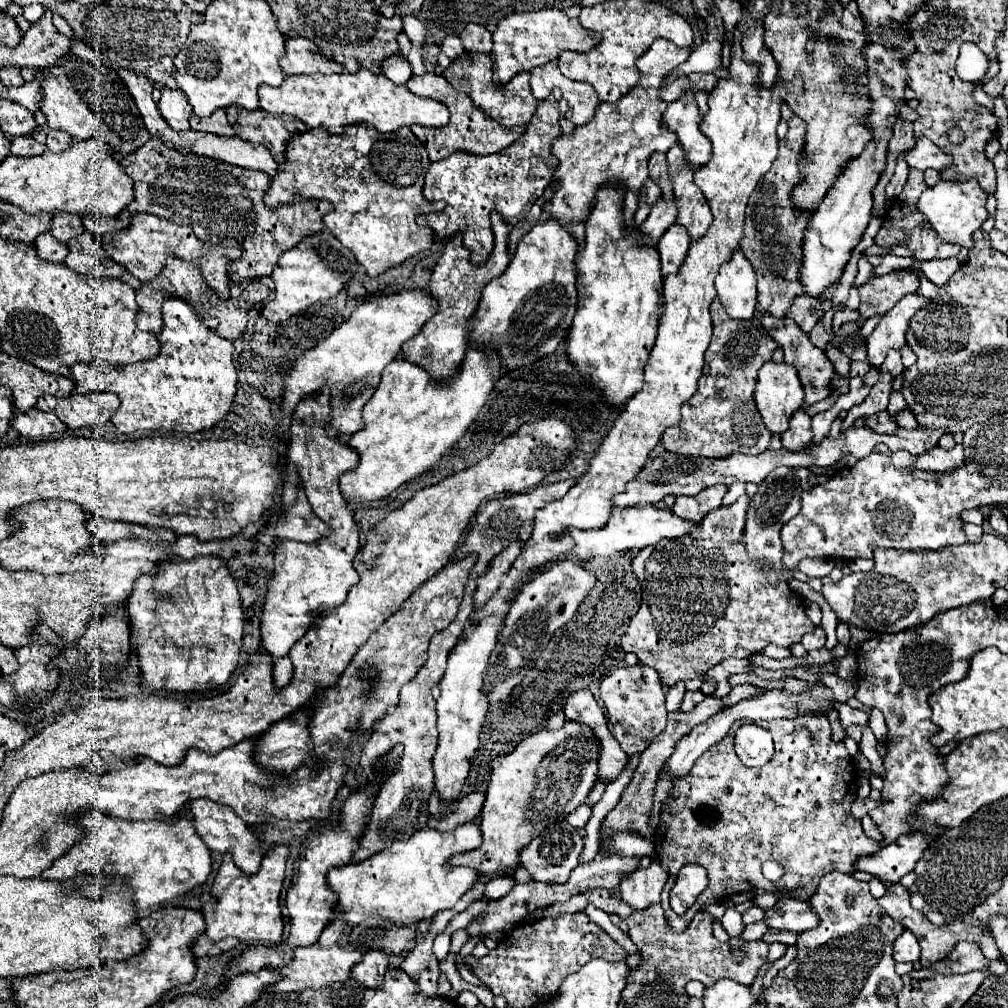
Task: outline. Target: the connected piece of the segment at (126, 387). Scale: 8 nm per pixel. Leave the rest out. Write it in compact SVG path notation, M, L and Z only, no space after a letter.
M169 297L163 301L163 329L157 339L161 341L161 353L149 361L129 365L73 365L71 375L75 381L75 391L117 393L121 405L111 423L121 433L197 433L211 429L225 417L237 391L233 343L215 335L213 329L201 323L193 305L181 301L179 297Z

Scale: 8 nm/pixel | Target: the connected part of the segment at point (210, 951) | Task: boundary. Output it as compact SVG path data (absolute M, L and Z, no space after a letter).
M201 933L201 935L193 941L193 945L191 945L191 953L193 953L195 957L203 957L203 955L219 955L221 949L219 949L213 941L209 941L209 937L207 937L205 933Z

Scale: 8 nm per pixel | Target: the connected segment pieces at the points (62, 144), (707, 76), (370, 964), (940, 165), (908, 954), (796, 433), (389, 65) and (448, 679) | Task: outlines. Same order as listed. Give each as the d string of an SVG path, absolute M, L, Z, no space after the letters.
M51 129L51 131L47 133L47 143L45 143L45 145L47 145L47 149L53 151L53 153L67 149L69 143L71 143L71 137L69 137L65 131L55 131L55 129Z
M723 65L717 71L713 71L713 73L693 73L691 75L691 81L695 83L695 89L693 91L711 91L713 85L719 79L725 79L725 77L729 77L729 71Z
M369 951L365 953L363 961L353 965L351 977L365 985L365 989L377 989L383 985L383 977L389 965L389 957L383 951Z
M921 139L913 151L907 151L905 153L905 161L909 167L915 167L915 169L921 169L925 171L927 167L935 169L935 171L945 171L947 167L951 167L951 161L953 157L945 151L941 151L941 147L933 145L933 141L929 139Z
M905 931L901 937L897 937L897 941L893 943L893 957L895 961L909 961L909 963L915 963L919 961L919 953L921 953L921 947L919 947L919 941L917 937L913 937L913 933Z
M801 409L791 417L789 421L789 429L781 435L781 443L783 443L783 449L789 449L789 451L805 451L809 449L809 443L813 439L813 433L811 433L811 419L809 415L805 415Z
M391 55L381 63L381 73L389 77L395 85L407 83L407 79L413 75L409 61L403 55Z
M505 601L501 607L501 613L493 613L483 617L479 623L475 623L473 627L465 627L463 635L459 637L457 645L451 649L449 659L447 659L447 669L443 679L439 681L441 687L441 697L437 699L437 729L439 729L439 745L437 751L433 755L433 771L435 771L435 789L441 795L441 807L447 807L447 803L451 803L453 799L457 799L467 775L469 775L469 765L471 765L471 757L475 755L475 751L479 749L479 733L483 727L483 719L485 713L489 709L489 693L483 691L485 687L485 673L489 671L489 657L491 651L497 645L497 635L501 631L501 627L505 625L505 617L507 617L507 609L511 607L513 601Z

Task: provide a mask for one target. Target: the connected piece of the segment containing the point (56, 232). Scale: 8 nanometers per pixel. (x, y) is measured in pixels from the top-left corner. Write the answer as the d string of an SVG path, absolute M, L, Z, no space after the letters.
M53 213L51 219L51 235L57 237L61 243L69 243L71 239L79 237L83 233L81 217L75 213Z

